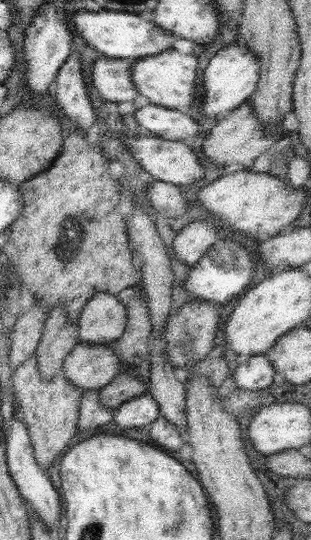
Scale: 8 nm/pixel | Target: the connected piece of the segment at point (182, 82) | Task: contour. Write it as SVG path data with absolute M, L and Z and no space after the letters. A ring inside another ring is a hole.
M175 49L163 50L138 60L130 61L130 78L135 86L137 95L132 101L136 108L151 104L172 110L186 110L193 101L195 93L195 71L197 61L189 54L180 54Z

